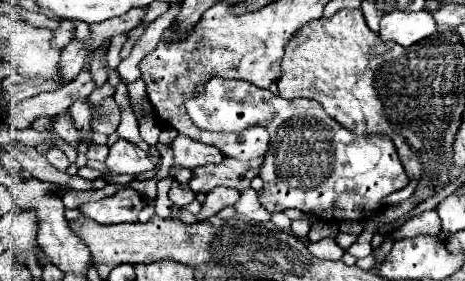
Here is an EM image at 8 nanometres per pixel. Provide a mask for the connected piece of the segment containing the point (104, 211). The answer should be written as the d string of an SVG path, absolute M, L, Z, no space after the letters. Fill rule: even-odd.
M117 186L117 192L113 196L81 204L79 210L99 224L121 224L121 222L135 222L143 206L145 200L135 188Z

